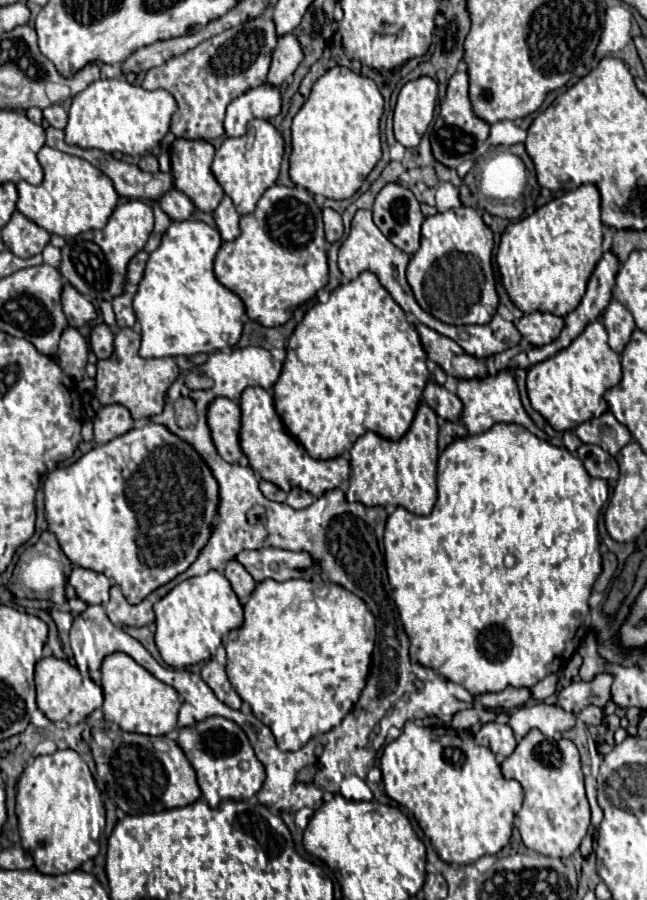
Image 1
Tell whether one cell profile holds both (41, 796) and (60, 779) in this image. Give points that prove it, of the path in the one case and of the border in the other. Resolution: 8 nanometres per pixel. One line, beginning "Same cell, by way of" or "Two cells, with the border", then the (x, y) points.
Same cell, by way of (63, 797)

